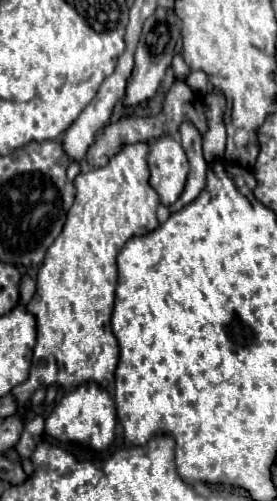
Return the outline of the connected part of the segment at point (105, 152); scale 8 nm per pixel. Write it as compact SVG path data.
M175 80L173 86L169 88L169 94L163 100L163 110L157 116L147 116L147 118L137 118L137 116L127 116L121 118L115 124L105 126L103 134L89 146L87 150L87 162L93 168L105 166L109 162L109 158L113 158L115 154L119 154L123 150L123 146L127 144L137 144L137 142L151 142L155 138L163 138L163 136L177 136L179 126L183 122L191 122L201 134L207 132L207 118L205 118L205 106L203 106L203 96L199 96L197 92L193 92L183 80Z

